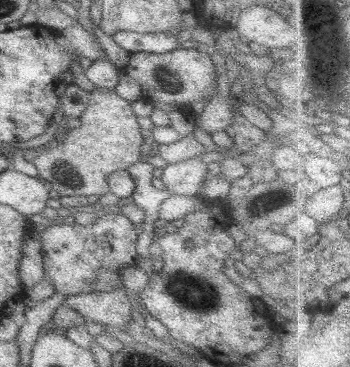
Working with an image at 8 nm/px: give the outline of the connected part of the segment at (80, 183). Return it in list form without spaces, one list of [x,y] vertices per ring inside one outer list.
[[[96,87],[88,94],[87,107],[78,116],[79,127],[66,131],[57,143],[38,148],[37,154],[30,161],[37,170],[36,176],[45,182],[48,187],[56,190],[62,197],[78,197],[83,199],[89,195],[102,195],[109,190],[107,178],[111,173],[126,170],[126,168],[142,157],[139,146],[143,142],[137,117],[133,115],[131,104],[117,96],[107,88]]]

